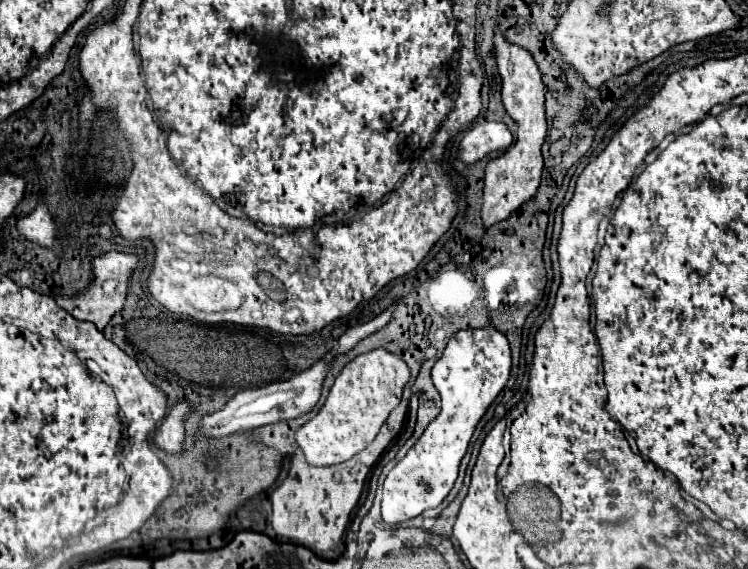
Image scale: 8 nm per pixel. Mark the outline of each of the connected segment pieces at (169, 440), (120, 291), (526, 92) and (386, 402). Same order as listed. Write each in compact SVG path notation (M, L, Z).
M178 403L172 411L170 417L164 419L160 429L154 435L154 443L162 447L168 453L182 453L182 437L184 437L184 427L182 427L182 417L188 413L186 403Z
M110 251L104 253L102 257L94 259L92 263L92 273L96 275L96 279L92 281L92 285L88 287L86 293L80 293L76 297L56 297L58 305L68 311L72 317L76 317L78 321L90 321L98 327L98 331L102 331L108 321L124 309L124 301L126 301L126 293L128 293L128 283L130 277L136 269L138 257L130 255L130 253L118 253L118 251Z
M498 27L494 35L494 45L496 45L494 53L498 61L498 73L502 79L502 103L508 115L518 123L518 133L516 133L516 141L506 149L506 153L500 155L498 159L492 159L486 165L484 203L482 203L482 219L486 227L508 219L516 209L520 209L526 201L530 201L536 195L544 169L540 147L546 139L546 113L544 113L546 85L542 81L542 73L534 57L526 49L508 43Z
M374 349L346 363L316 417L296 431L296 445L302 449L306 461L314 467L336 465L366 449L378 435L390 411L400 403L408 379L408 365L386 349Z

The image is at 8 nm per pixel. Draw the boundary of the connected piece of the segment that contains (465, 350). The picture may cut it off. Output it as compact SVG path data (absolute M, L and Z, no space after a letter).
M494 327L458 331L448 341L442 357L432 367L432 381L442 397L442 411L384 481L382 519L388 525L414 519L444 501L458 477L458 467L468 451L474 427L506 387L510 369L512 357L508 339Z

